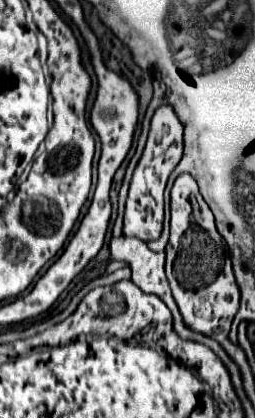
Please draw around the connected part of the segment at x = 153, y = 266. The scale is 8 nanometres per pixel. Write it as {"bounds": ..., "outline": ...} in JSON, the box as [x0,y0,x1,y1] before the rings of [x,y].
{"bounds":[111,237,217,351],"outline":[[[119,237],[119,239],[111,239],[111,259],[113,259],[113,261],[125,261],[125,263],[131,267],[131,281],[133,281],[135,285],[139,285],[143,293],[155,293],[157,297],[163,299],[163,303],[171,309],[173,328],[179,337],[189,341],[205,343],[207,347],[211,347],[211,349],[215,351],[213,345],[215,345],[217,341],[213,341],[213,339],[209,339],[207,335],[192,331],[185,326],[181,313],[179,313],[179,307],[177,307],[177,303],[175,303],[173,295],[171,295],[171,287],[169,287],[169,283],[167,283],[167,277],[165,277],[165,269],[163,269],[163,267],[165,267],[165,253],[155,253],[155,251],[151,251],[141,239]]]}

